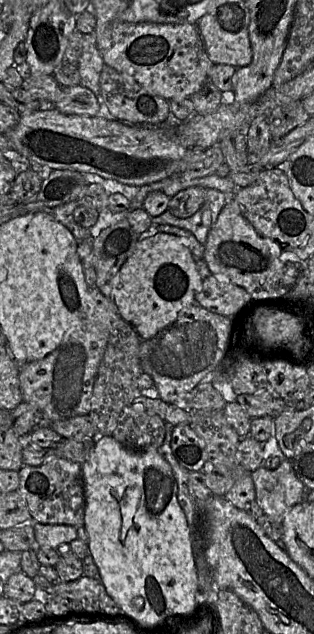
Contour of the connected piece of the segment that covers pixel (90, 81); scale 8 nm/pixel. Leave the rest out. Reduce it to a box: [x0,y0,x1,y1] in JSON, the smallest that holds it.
[77,29,105,95]

